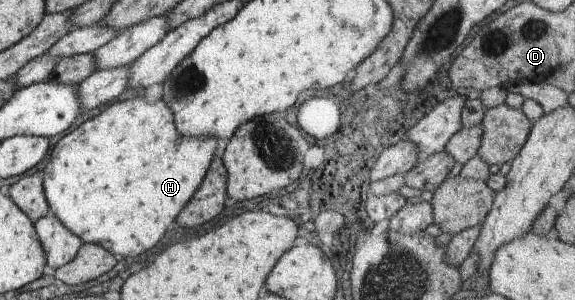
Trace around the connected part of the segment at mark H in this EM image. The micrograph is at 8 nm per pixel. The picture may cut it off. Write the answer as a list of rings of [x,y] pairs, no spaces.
[[[143,98],[127,99],[119,103],[111,103],[109,108],[101,111],[99,115],[95,115],[93,119],[87,119],[84,123],[81,123],[79,127],[75,127],[73,131],[65,133],[51,149],[51,155],[45,163],[45,167],[41,172],[42,175],[42,187],[44,199],[48,206],[49,214],[52,214],[65,229],[70,233],[73,233],[82,244],[94,244],[103,247],[107,252],[111,253],[117,258],[135,257],[141,255],[145,251],[153,249],[159,240],[163,237],[167,231],[170,223],[176,219],[179,211],[187,204],[187,201],[191,199],[193,193],[201,186],[203,179],[205,178],[207,169],[214,158],[214,152],[216,150],[216,140],[214,138],[185,138],[179,136],[175,130],[171,113],[168,106],[163,104],[160,99],[155,103],[146,103]]]

